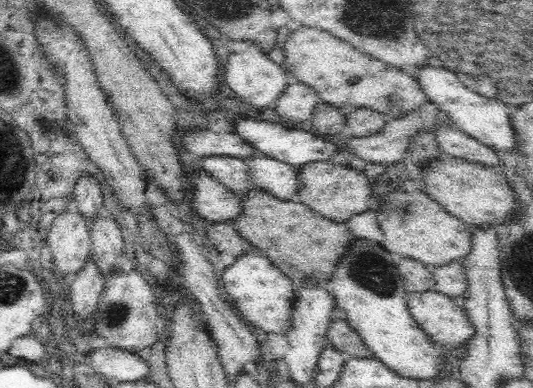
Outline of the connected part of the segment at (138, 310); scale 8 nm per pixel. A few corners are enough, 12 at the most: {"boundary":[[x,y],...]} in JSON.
{"boundary":[[136,269],[107,277],[94,319],[107,347],[137,354],[162,327]]}

